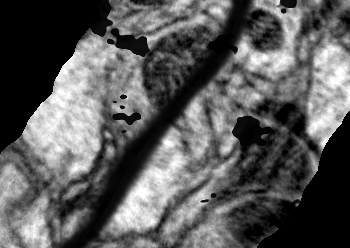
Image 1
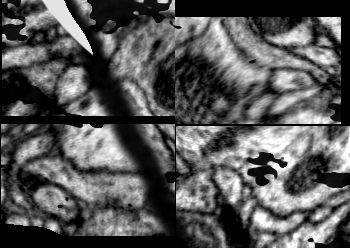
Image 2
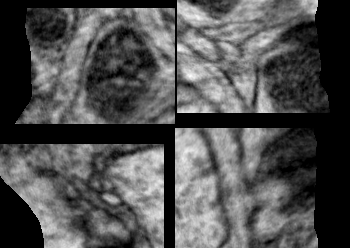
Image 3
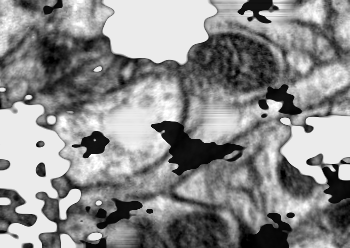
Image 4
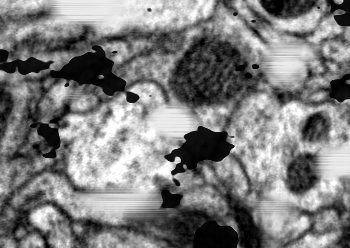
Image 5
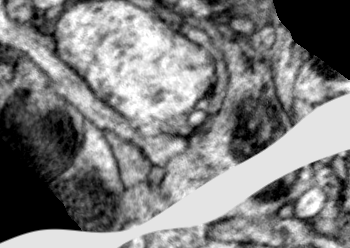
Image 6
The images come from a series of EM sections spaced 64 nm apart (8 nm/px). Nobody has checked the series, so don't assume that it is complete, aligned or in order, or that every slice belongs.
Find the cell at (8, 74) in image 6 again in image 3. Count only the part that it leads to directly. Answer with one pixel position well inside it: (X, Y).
(286, 244)

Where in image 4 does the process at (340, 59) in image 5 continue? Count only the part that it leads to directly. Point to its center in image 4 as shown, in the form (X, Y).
(286, 35)

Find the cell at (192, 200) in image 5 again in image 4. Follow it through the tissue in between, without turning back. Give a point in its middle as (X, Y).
(212, 185)

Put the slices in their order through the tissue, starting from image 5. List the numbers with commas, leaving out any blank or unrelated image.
5, 2, 1, 4, 3, 6

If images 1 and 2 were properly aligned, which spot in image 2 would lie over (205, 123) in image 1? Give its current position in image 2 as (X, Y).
(188, 170)

